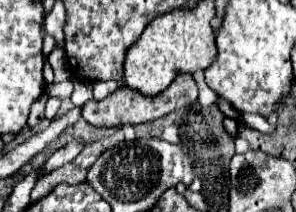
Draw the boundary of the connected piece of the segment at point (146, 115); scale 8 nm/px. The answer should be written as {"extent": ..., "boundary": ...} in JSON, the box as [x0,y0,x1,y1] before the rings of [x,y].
{"extent":[82,74,198,128],"boundary":[[[180,74],[176,76],[176,80],[172,82],[172,86],[168,86],[168,90],[156,94],[156,96],[142,96],[134,90],[128,90],[124,86],[120,86],[116,92],[112,92],[110,96],[106,96],[104,100],[90,100],[82,106],[82,118],[86,122],[90,122],[92,126],[104,126],[104,128],[112,128],[112,126],[124,126],[124,124],[140,124],[140,122],[150,122],[156,118],[162,118],[170,112],[174,112],[176,108],[186,108],[192,106],[198,98],[198,88],[196,82],[190,74]]]}

